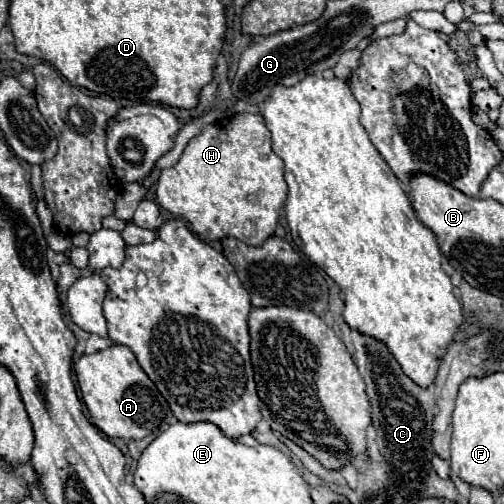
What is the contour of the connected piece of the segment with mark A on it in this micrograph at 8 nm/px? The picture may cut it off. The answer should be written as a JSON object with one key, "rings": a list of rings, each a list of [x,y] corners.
{"rings":[[[111,345],[103,351],[83,355],[75,365],[75,375],[83,401],[89,409],[91,423],[99,427],[107,437],[143,439],[159,433],[169,423],[171,409],[165,397],[157,391],[153,381],[139,367],[133,351],[125,345]]]}

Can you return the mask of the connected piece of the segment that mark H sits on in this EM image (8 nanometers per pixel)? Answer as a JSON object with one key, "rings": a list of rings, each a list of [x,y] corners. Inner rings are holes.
{"rings":[[[239,113],[223,123],[207,125],[197,137],[193,137],[177,165],[163,169],[157,183],[157,203],[193,225],[193,231],[203,241],[221,241],[225,237],[235,237],[247,245],[259,247],[267,237],[275,233],[279,223],[281,207],[287,199],[287,183],[283,179],[283,159],[271,149],[271,133],[265,127],[263,115]]]}

